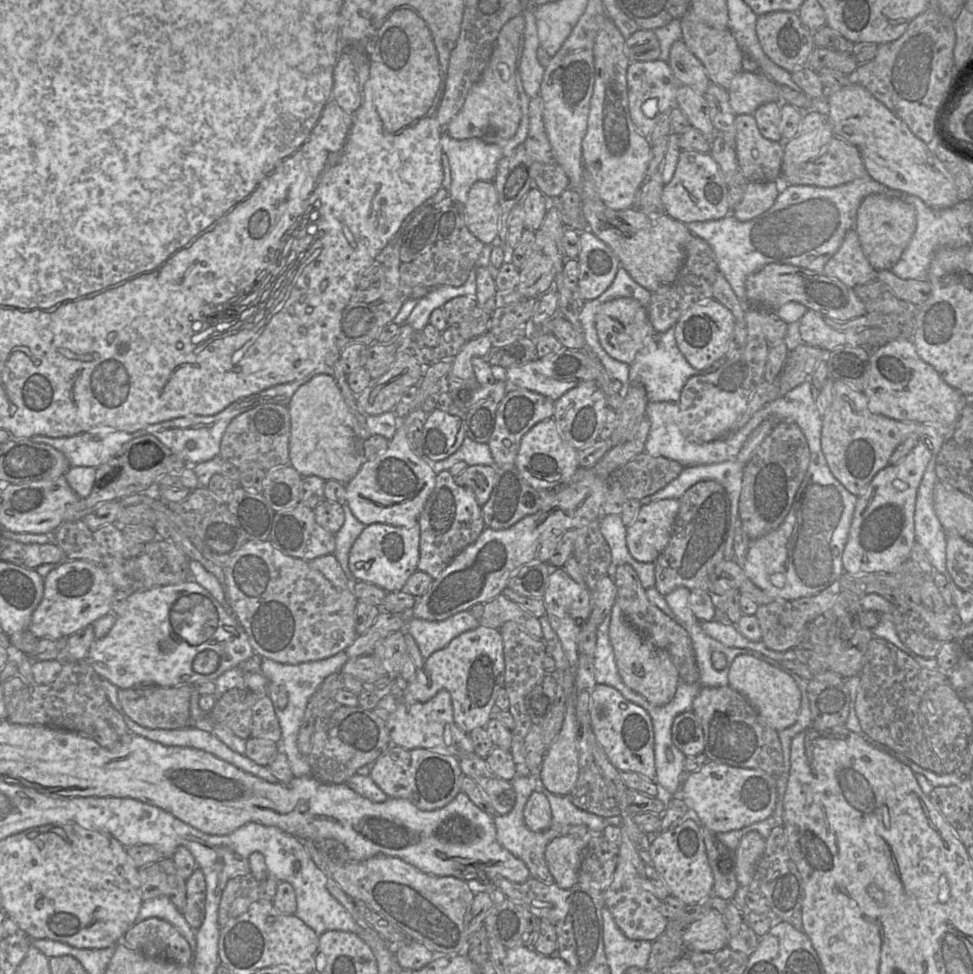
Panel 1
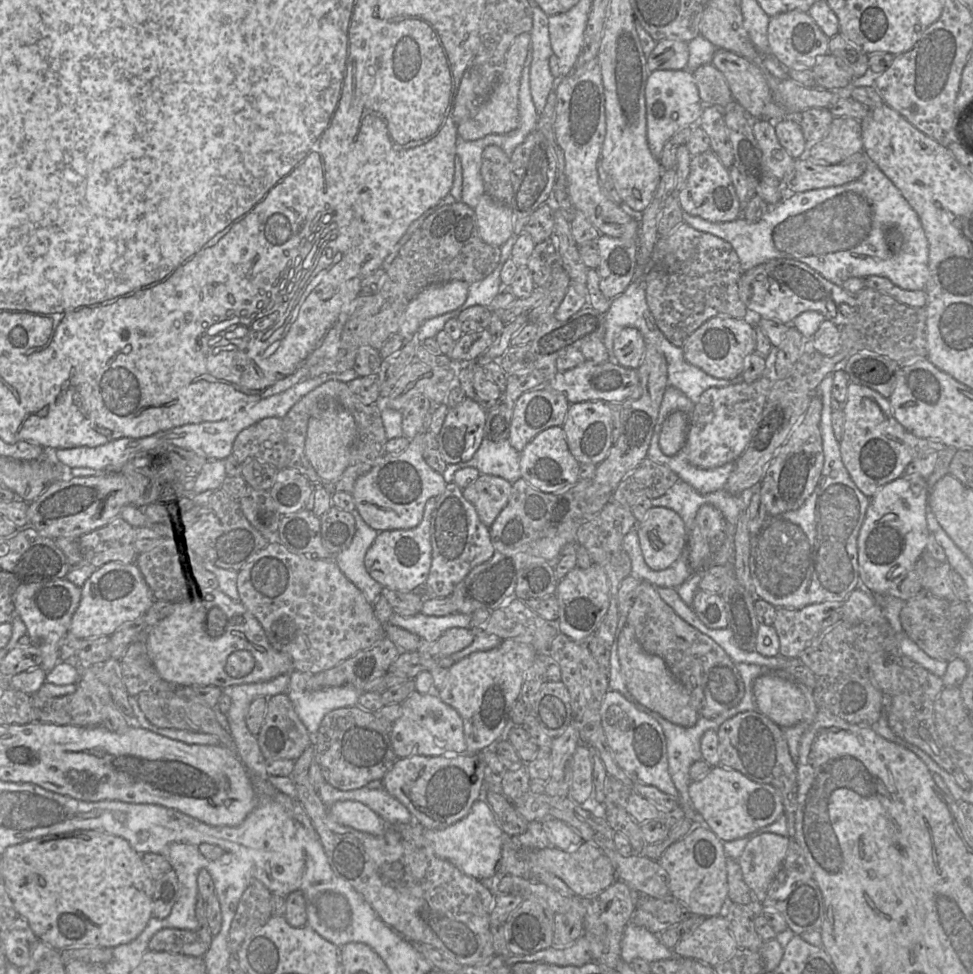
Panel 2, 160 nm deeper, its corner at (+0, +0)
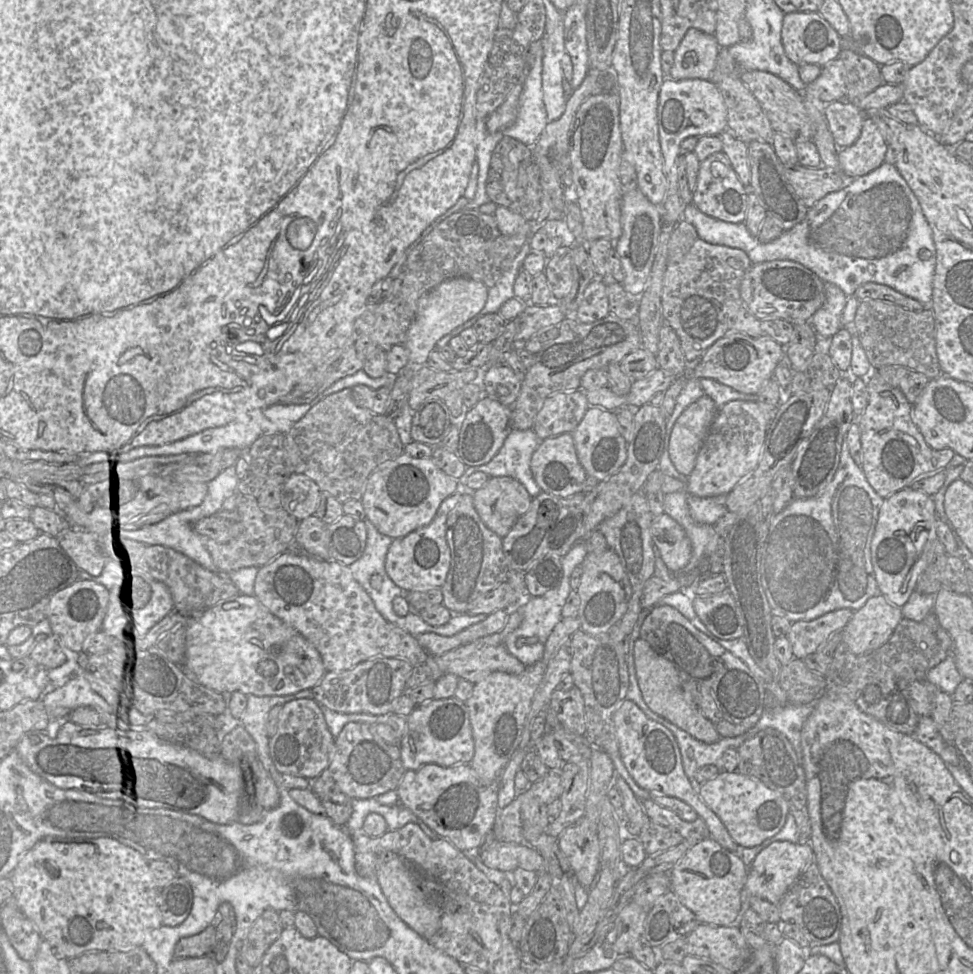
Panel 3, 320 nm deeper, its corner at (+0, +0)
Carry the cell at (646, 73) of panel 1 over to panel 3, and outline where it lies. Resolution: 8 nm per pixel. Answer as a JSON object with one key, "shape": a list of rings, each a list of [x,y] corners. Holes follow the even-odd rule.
{"shape":[[[665,78],[658,98],[657,125],[668,182],[667,196],[662,203],[666,223],[674,226],[684,219],[685,204],[678,193],[676,158],[681,142],[688,137],[719,136],[728,130],[727,109],[718,88],[710,80]]]}

